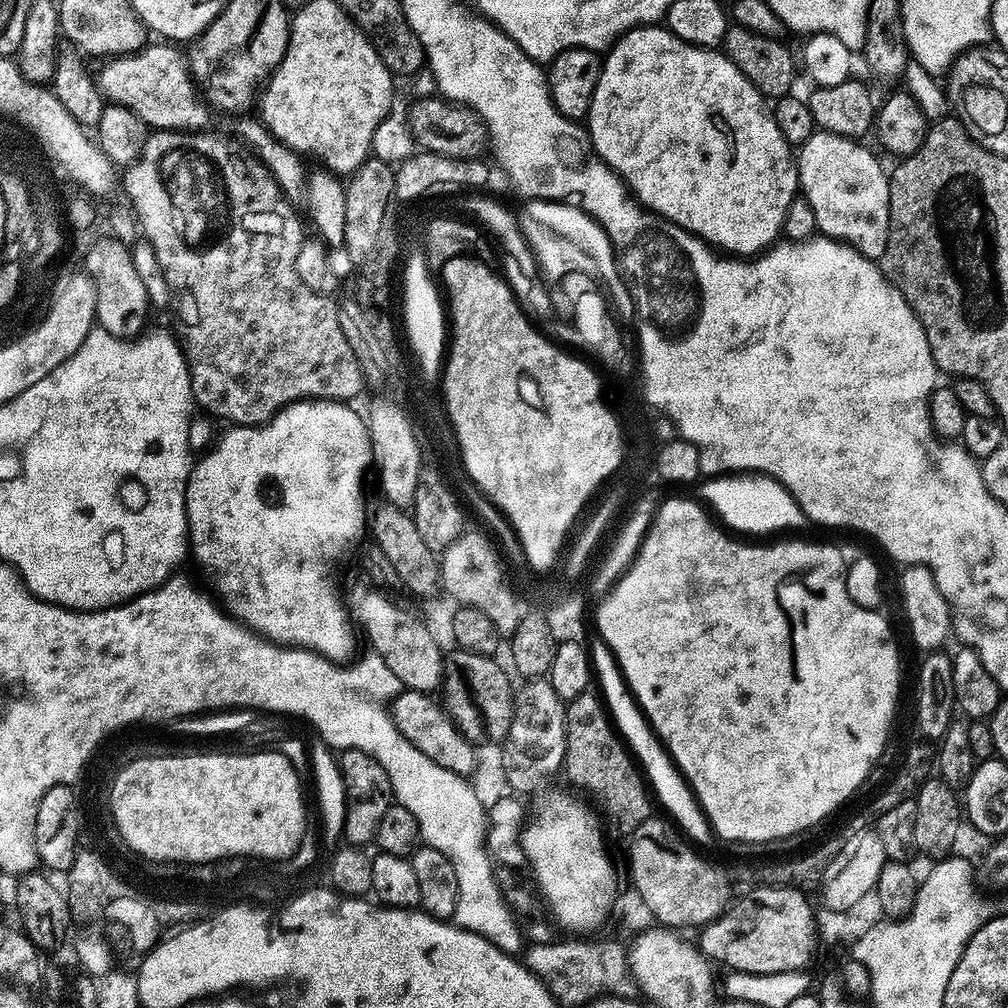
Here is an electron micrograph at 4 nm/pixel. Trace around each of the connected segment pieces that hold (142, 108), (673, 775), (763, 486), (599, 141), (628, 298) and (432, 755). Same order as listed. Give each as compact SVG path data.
M149 43L138 52L105 59L101 63L104 65L100 68L100 76L98 72L100 91L111 103L134 110L134 114L138 114L149 129L194 133L207 129L210 108L198 95L198 85L193 79L185 53L180 53L176 49L179 47L171 43L156 43L160 44Z
M599 638L593 640L593 644L590 644L590 655L594 676L598 684L600 680L601 689L599 688L599 691L602 693L602 699L610 713L610 719L617 733L622 737L633 757L638 761L655 799L658 804L658 799L660 799L661 806L669 812L667 815L675 821L679 831L689 841L695 842L697 845L710 843L711 840L714 840L712 826L708 823L708 818L705 816L700 803L697 802L696 795L692 793L692 787L684 779L675 762L672 761L672 757L668 754L668 749L660 743L659 736L652 731L652 726L648 723L647 716L640 711L636 697L628 691L628 685L624 683L624 675L620 672L620 665L616 663L616 658L612 655L608 645Z
M730 474L707 479L699 488L701 496L714 508L713 513L718 518L720 516L720 522L731 531L768 534L786 528L802 528L808 524L807 516L797 500L771 476Z
M641 26L625 32L611 48L607 49L600 66L598 86L590 102L586 117L586 131L592 140L592 150L608 163L609 168L619 174L628 186L629 192L647 211L685 228L691 236L736 258L752 258L773 247L784 230L784 219L790 210L792 201L797 199L800 186L800 173L796 170L794 148L782 138L782 130L774 122L769 105L755 86L734 66L734 62L724 55L723 51L711 48L699 48L696 44L687 44L664 26Z
M528 200L526 214L536 224L528 224L523 227L524 239L532 236L534 242L544 242L546 248L562 262L562 275L559 285L561 287L589 287L588 276L585 273L592 264L598 268L598 274L602 278L603 289L609 298L611 307L621 320L631 321L635 317L632 296L624 284L623 277L616 267L616 258L613 254L613 246L609 236L592 216L572 204L562 203L559 200Z
M401 691L390 706L392 720L395 721L400 733L411 744L418 746L418 750L422 750L422 754L426 754L430 762L438 762L438 766L442 766L445 772L453 772L462 778L471 777L475 770L476 748L460 733L461 725L455 719L452 721L440 709L439 702L431 700L432 698L426 692Z

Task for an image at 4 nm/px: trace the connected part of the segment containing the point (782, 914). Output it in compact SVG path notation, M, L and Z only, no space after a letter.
M756 886L749 896L724 909L718 919L710 921L699 929L698 947L709 961L717 965L725 964L725 969L734 972L749 972L750 974L779 974L782 971L798 971L807 969L812 955L818 945L816 931L816 913L814 904L807 900L805 893L798 888L787 886Z

